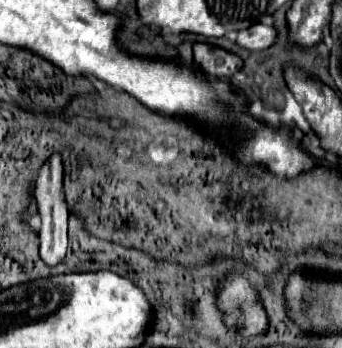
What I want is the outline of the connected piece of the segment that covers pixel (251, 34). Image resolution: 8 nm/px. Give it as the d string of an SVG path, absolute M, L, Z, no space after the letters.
M251 25L245 31L239 31L237 45L247 51L263 51L275 41L275 29L271 25Z

